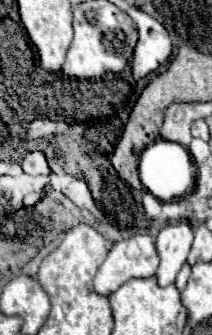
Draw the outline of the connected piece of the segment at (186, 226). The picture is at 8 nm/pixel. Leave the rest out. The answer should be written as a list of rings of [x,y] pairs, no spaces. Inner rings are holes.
[[[190,222],[168,224],[160,230],[160,234],[156,236],[156,248],[160,256],[156,278],[160,286],[168,286],[176,280],[176,274],[180,272],[182,264],[188,258],[192,238],[194,238],[194,230]]]

